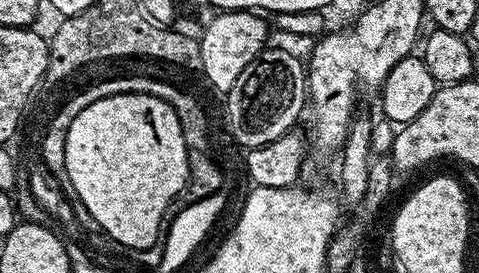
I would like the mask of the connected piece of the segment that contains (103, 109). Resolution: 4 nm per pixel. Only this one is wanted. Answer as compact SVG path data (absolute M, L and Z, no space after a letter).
M117 93L94 101L94 105L86 105L86 109L82 109L82 113L78 113L78 117L74 117L74 121L70 125L70 129L66 133L66 153L64 160L66 161L66 173L70 173L70 181L74 185L74 189L78 193L78 197L82 197L82 205L86 205L86 209L90 213L90 217L94 217L94 221L98 221L101 232L106 236L109 235L116 243L121 243L124 247L133 247L136 251L144 251L147 247L152 247L162 235L162 225L160 222L164 219L164 214L168 211L168 206L172 203L172 198L179 196L185 190L188 178L188 152L189 149L184 143L182 137L182 125L178 125L178 117L174 113L174 109L166 101L162 101L153 95L142 95L139 93Z

